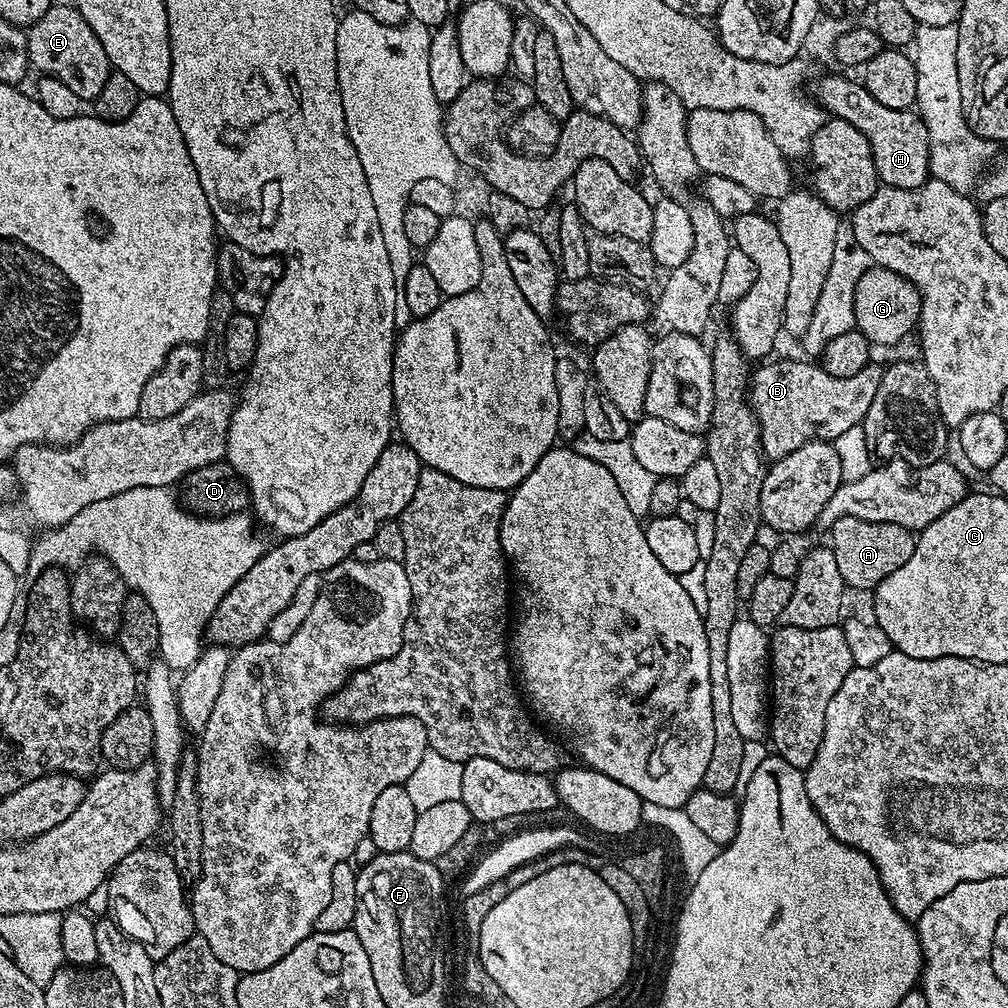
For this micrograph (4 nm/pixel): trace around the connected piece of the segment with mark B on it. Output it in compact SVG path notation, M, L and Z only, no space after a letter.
M774 359L761 363L761 368L757 372L755 369L750 376L750 403L760 423L760 446L765 457L772 462L786 458L786 454L798 450L798 446L807 440L835 442L850 427L863 425L866 410L870 410L870 402L874 402L874 394L878 394L878 382L884 373L881 365L869 362L850 378L834 378L819 363Z

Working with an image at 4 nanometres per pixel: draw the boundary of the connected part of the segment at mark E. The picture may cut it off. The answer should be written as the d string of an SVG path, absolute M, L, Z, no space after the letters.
M53 3L52 7L42 14L27 29L28 63L40 74L51 74L61 80L82 102L94 102L102 86L106 86L106 78L113 72L110 58L107 57L98 35L90 28L86 18L71 3Z

